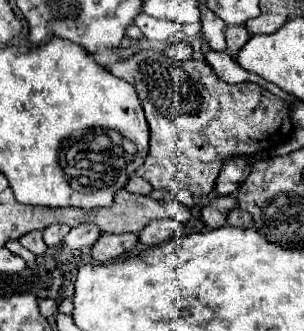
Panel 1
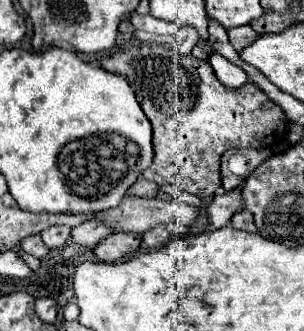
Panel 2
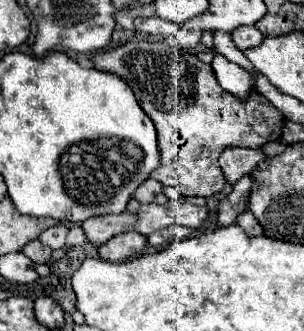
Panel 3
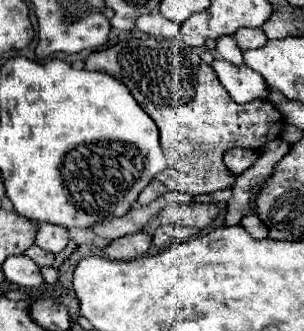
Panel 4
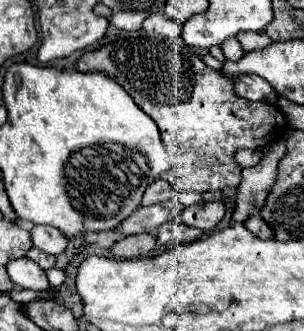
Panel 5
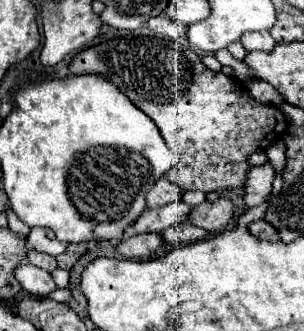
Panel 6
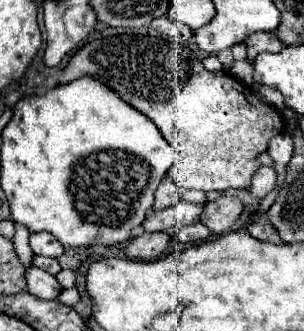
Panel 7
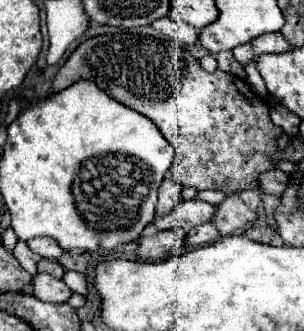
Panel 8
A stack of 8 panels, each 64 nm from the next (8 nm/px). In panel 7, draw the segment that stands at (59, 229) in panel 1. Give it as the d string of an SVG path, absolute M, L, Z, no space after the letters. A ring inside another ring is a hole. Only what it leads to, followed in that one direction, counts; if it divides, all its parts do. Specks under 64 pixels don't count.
M36 232L30 236L30 248L34 254L40 254L40 256L52 256L52 258L58 258L64 248L62 244L48 232Z

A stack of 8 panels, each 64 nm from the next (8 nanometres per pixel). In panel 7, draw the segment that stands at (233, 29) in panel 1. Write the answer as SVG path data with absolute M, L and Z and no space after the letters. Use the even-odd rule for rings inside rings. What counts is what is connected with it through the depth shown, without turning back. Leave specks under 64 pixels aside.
M254 32L246 38L248 58L254 58L258 52L280 52L282 46L274 32Z

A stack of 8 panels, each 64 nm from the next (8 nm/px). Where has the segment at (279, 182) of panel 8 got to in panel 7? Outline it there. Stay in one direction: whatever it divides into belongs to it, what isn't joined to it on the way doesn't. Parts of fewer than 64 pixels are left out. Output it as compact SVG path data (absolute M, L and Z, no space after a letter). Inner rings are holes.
M262 166L262 168L258 168L258 170L254 172L254 176L252 176L250 194L260 200L260 198L264 198L274 186L276 186L276 172L274 172L272 168Z

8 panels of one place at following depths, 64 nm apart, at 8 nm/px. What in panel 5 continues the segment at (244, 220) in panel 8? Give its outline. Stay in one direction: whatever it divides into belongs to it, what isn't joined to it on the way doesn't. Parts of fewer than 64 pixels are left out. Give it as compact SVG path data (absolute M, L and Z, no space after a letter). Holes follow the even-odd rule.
M202 202L202 204L184 208L174 220L182 222L186 226L194 226L204 232L210 232L222 220L224 212L226 212L224 204L220 204L220 202Z

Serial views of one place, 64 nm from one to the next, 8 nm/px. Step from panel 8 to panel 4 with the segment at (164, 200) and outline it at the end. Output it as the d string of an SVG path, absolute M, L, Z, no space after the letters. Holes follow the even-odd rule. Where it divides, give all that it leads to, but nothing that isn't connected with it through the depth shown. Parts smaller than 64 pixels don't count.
M152 180L142 192L140 192L140 196L138 196L138 202L142 204L142 206L148 206L152 200L156 200L158 196L166 196L168 194L168 188L160 182L160 180Z

